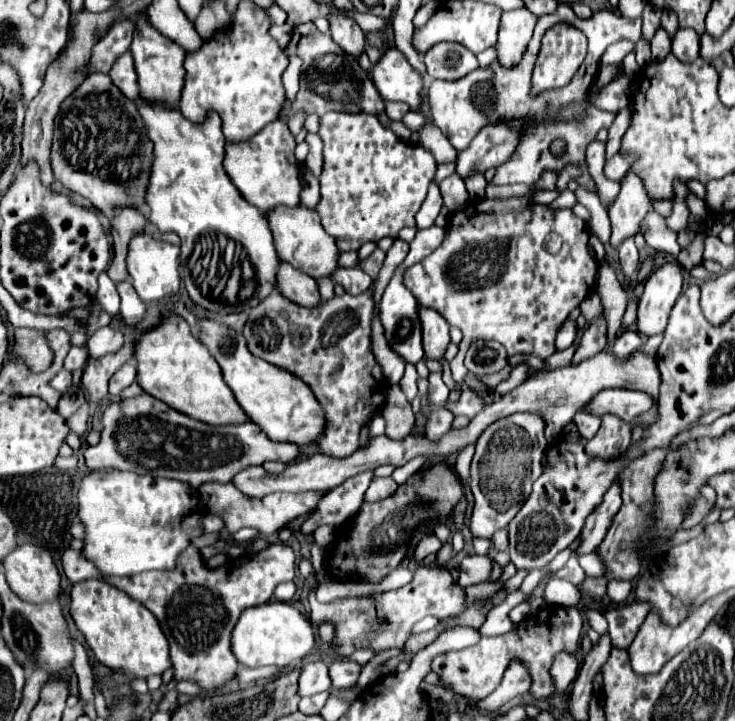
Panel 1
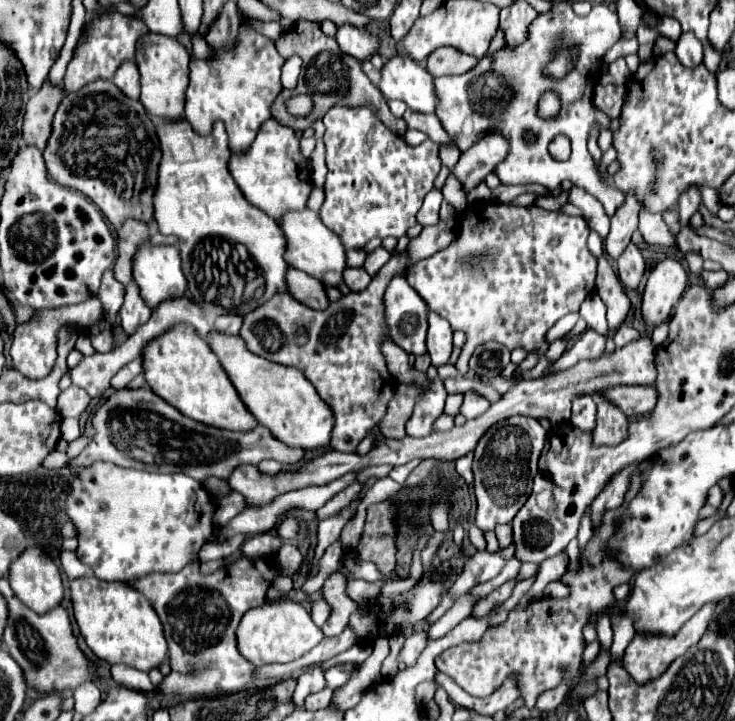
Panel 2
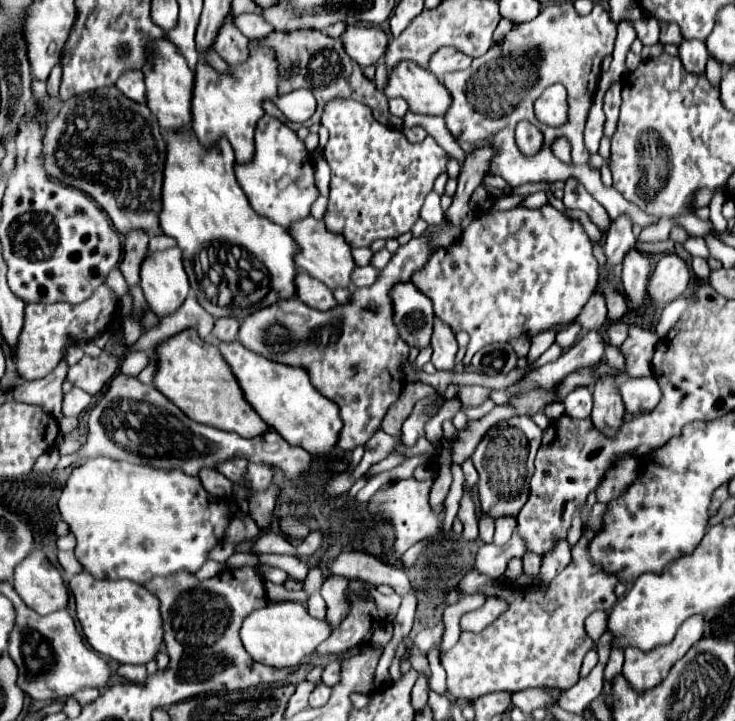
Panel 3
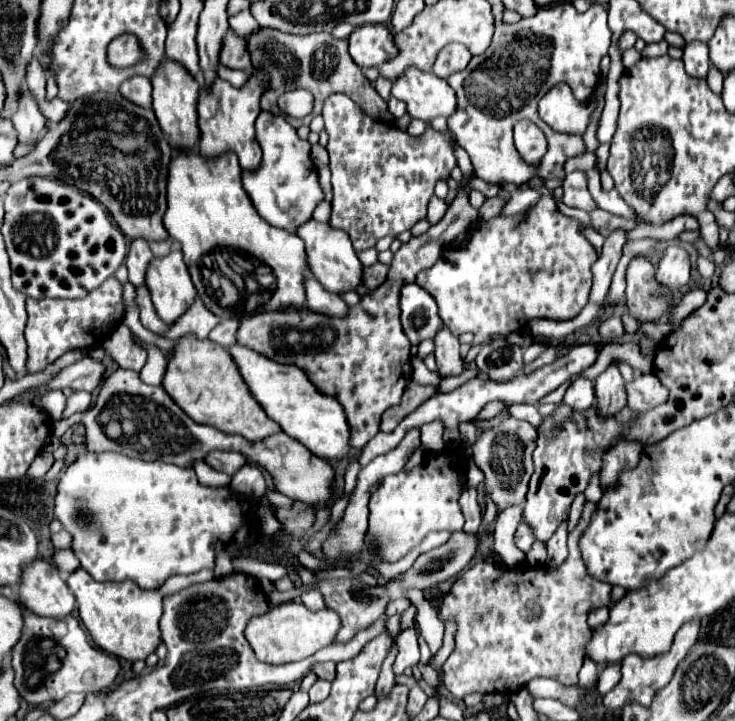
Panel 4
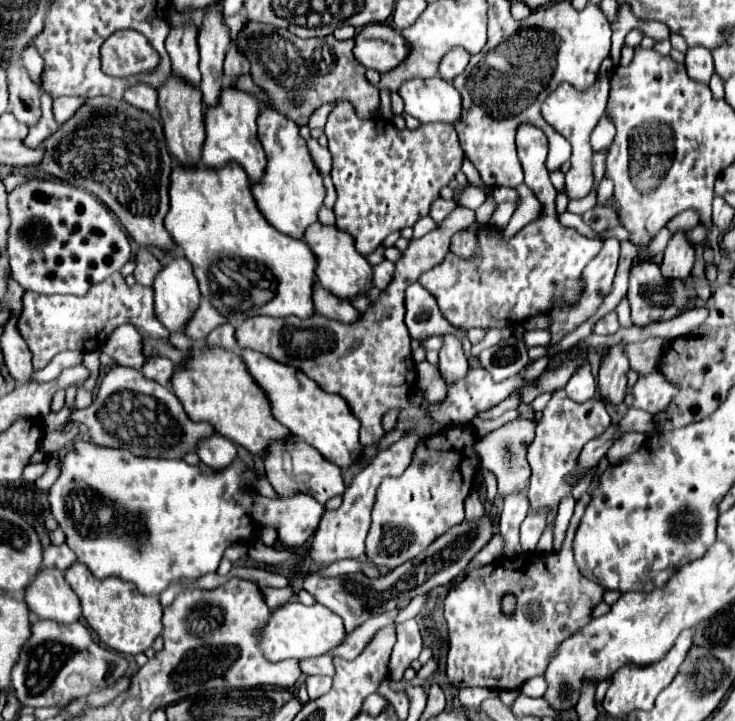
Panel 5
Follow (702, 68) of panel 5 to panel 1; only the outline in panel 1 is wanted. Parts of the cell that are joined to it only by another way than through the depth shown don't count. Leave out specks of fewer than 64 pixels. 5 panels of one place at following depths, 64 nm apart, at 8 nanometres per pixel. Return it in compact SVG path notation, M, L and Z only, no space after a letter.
M678 28L672 36L672 54L682 62L694 62L700 56L698 34L688 28Z

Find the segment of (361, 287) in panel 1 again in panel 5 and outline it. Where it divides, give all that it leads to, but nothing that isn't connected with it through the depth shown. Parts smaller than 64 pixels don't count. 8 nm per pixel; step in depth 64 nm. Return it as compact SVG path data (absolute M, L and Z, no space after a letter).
M384 260L382 264L372 268L372 284L378 290L384 290L388 286L388 282L392 280L392 272L394 272L394 262Z

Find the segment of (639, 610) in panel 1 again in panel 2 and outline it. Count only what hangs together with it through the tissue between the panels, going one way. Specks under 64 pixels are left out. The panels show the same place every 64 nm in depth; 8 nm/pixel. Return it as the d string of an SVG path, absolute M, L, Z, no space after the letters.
M624 612L612 614L610 622L612 622L612 630L614 630L614 640L612 640L612 646L610 646L612 660L614 660L616 656L624 654L626 646L632 642L632 638L636 634L636 626L634 626L634 620L630 616L626 616Z

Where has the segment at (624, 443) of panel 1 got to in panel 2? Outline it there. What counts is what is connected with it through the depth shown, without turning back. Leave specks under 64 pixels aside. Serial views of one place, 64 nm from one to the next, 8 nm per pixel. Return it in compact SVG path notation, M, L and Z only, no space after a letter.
M594 394L594 402L598 404L598 426L592 434L596 446L618 446L628 438L628 418L602 394Z

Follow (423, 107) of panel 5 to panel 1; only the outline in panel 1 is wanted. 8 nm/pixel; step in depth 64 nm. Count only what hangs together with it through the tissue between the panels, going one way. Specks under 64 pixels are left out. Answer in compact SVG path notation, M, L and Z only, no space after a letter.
M384 50L382 58L368 72L386 102L406 102L412 110L420 106L420 90L424 82L400 50Z

